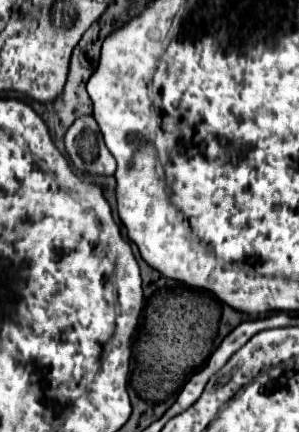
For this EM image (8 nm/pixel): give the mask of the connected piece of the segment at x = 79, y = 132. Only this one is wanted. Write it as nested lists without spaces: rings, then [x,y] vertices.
[[[86,115],[76,119],[68,129],[64,143],[68,159],[78,171],[90,175],[114,175],[116,161],[106,149],[94,117]]]

